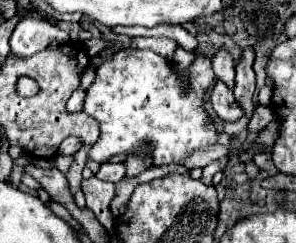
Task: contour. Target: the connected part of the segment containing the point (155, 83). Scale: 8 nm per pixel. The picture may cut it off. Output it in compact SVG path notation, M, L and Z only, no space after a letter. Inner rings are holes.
M123 49L123 51L115 53L109 61L103 61L103 65L95 69L95 73L97 73L95 81L93 81L91 89L87 91L85 111L99 121L101 137L89 151L91 161L105 163L115 155L133 155L147 143L153 153L155 165L169 165L169 163L183 161L193 149L217 143L217 129L215 129L215 125L207 127L207 111L203 107L205 89L215 79L209 59L197 57L193 61L189 75L187 75L187 83L191 87L187 93L183 93L179 75L175 73L173 65L165 57L161 57L149 49Z

